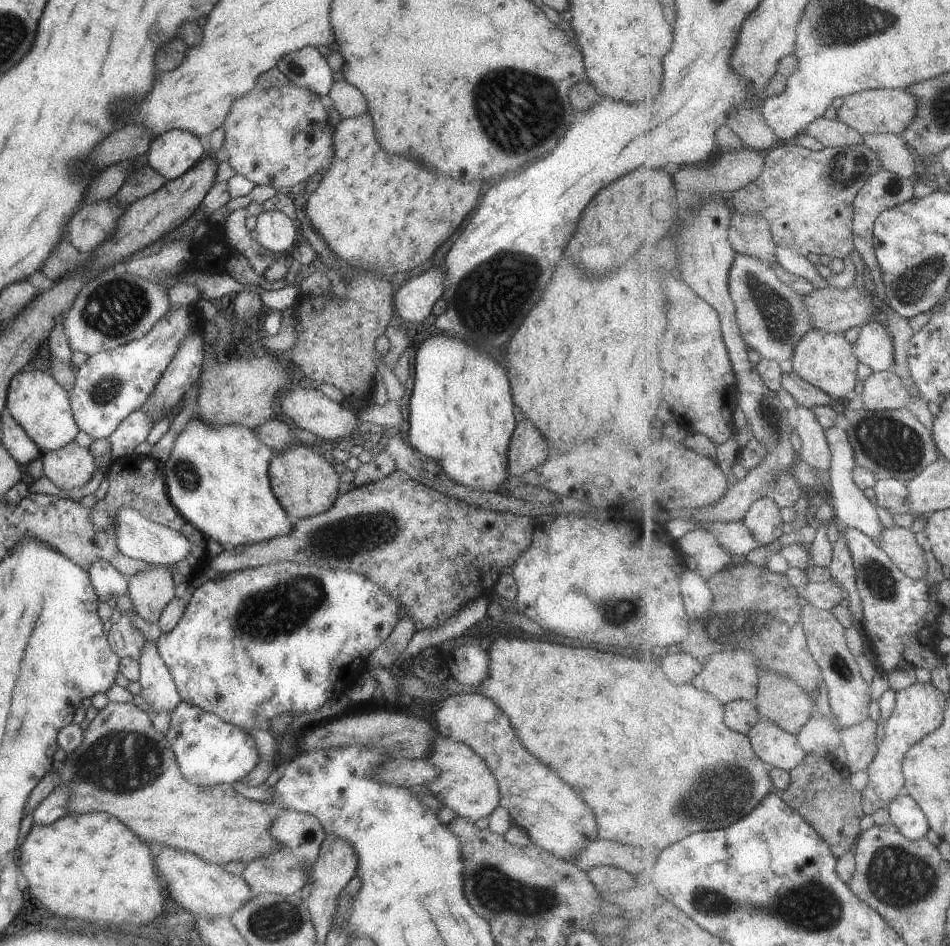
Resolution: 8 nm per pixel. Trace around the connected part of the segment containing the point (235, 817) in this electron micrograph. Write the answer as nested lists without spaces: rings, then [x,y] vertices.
[[[107,701],[90,720],[83,731],[81,744],[67,756],[63,764],[52,762],[60,776],[60,784],[70,790],[67,813],[103,813],[114,816],[148,845],[171,847],[193,853],[210,863],[224,865],[229,861],[246,864],[265,856],[278,847],[269,834],[269,827],[276,816],[273,804],[249,800],[231,786],[231,781],[216,785],[194,785],[181,774],[175,753],[166,736],[151,723],[151,715],[131,701]]]

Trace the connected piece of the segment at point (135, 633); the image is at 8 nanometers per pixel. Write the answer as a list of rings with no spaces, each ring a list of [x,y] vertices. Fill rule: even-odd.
[[[120,616],[111,625],[106,635],[109,648],[118,658],[127,657],[138,660],[144,646],[144,636],[137,628],[129,624],[127,616]]]

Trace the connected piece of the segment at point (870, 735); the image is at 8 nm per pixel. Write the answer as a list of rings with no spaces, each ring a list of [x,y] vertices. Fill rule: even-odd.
[[[867,719],[852,727],[843,728],[843,746],[847,753],[846,765],[853,774],[869,769],[877,756],[875,738],[877,738],[877,722]]]

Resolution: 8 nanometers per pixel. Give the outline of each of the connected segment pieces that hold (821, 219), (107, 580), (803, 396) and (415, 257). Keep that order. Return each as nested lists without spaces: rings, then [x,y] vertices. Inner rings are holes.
[[[795,142],[780,143],[765,153],[766,163],[763,174],[750,185],[733,192],[729,201],[731,207],[743,215],[764,216],[770,224],[774,241],[778,247],[787,247],[803,256],[827,254],[832,258],[848,258],[855,251],[853,245],[854,207],[857,193],[872,176],[882,171],[884,165],[872,148],[866,144],[850,147],[825,147],[812,151]]]
[[[96,560],[86,570],[99,601],[112,600],[114,596],[127,594],[129,577],[117,572],[104,560]]]
[[[794,370],[782,374],[784,389],[794,398],[798,405],[814,409],[817,407],[836,407],[837,400],[824,390],[803,380]]]
[[[367,112],[340,119],[334,126],[332,145],[329,166],[322,171],[318,186],[308,194],[303,206],[315,232],[322,236],[331,252],[357,271],[375,271],[390,278],[396,272],[411,270],[427,260],[435,248],[459,228],[479,200],[481,179],[461,184],[449,176],[433,176],[433,172],[421,168],[415,160],[399,160],[399,156],[387,156],[381,152]]]

